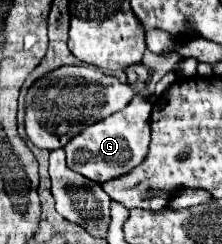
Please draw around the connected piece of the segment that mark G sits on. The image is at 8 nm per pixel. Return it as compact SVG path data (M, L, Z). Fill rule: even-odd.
M134 96L130 100L130 104L118 112L114 112L112 116L88 124L80 134L76 134L66 146L66 164L80 172L82 176L94 180L94 182L106 182L112 180L116 176L122 176L126 172L130 172L134 166L138 166L146 152L148 152L148 144L150 144L150 102L144 100L142 96Z

